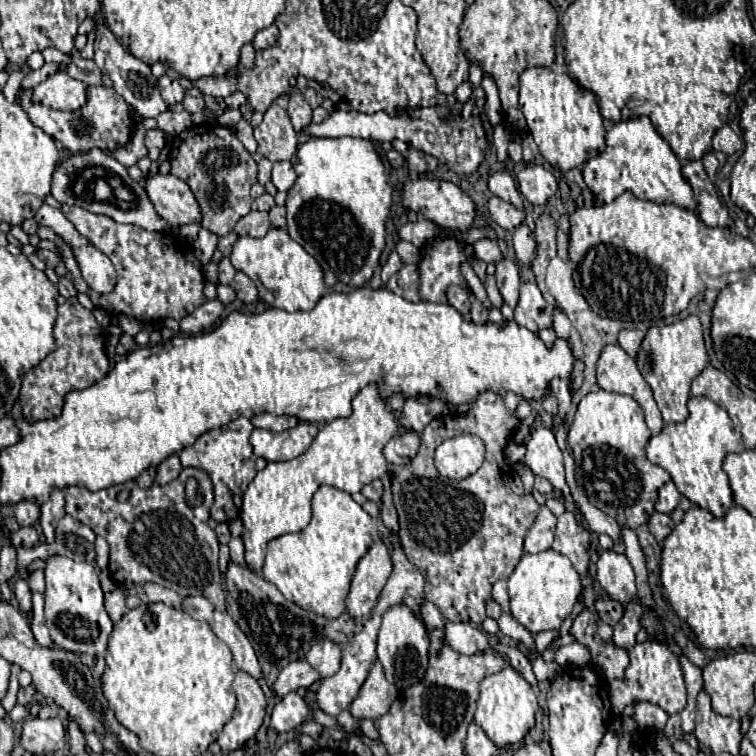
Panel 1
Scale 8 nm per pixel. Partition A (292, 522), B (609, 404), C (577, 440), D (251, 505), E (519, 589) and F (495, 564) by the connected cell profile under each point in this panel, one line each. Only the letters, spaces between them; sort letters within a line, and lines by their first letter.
A D
B C
E
F

